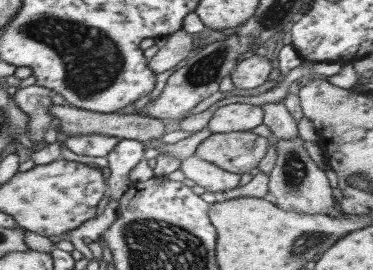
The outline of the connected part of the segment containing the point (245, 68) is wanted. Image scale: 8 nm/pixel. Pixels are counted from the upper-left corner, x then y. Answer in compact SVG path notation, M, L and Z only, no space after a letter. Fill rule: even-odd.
M257 53L234 65L229 72L230 81L236 89L252 89L267 80L268 73L273 69L271 59Z

